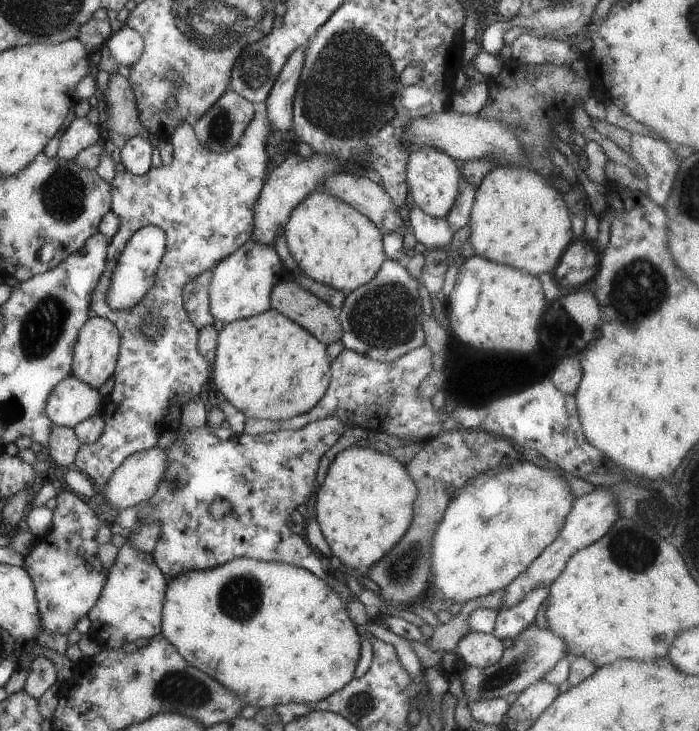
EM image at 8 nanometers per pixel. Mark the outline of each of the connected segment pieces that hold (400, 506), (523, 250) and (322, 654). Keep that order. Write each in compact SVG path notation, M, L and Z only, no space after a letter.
M350 445L338 452L329 463L323 483L315 489L309 505L321 534L333 554L333 561L343 570L365 575L367 568L379 560L407 530L412 517L412 504L418 487L402 465L391 453L381 453L371 448Z
M497 165L492 168L477 185L476 193L468 216L469 242L474 254L481 258L501 263L529 274L551 273L559 262L566 246L573 240L570 214L561 199L560 192L546 178L525 167L506 167Z
M235 557L208 569L183 571L174 577L167 578L160 612L160 633L177 649L185 662L232 690L246 705L257 706L258 709L285 703L312 703L329 696L347 684L352 679L355 664L359 660L359 635L355 627L347 614L345 602L335 591L332 591L327 582L311 571L292 564L245 557Z

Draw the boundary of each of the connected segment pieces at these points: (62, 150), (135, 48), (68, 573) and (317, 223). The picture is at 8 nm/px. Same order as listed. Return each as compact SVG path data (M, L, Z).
M75 117L69 122L64 134L59 136L56 156L63 160L74 159L81 150L95 143L99 136L103 136L101 123L89 124L85 117Z
M125 24L120 29L113 30L104 45L117 64L130 67L141 56L144 42L136 30Z
M65 491L57 493L55 499L51 530L49 534L35 538L35 544L23 556L22 567L33 581L41 630L51 635L67 635L75 628L77 620L86 616L99 598L106 583L107 570L96 555L100 544L95 539L95 533L102 523L89 503L81 501L74 493Z
M311 191L303 200L299 201L299 204L295 205L287 222L284 223L283 233L290 257L300 268L302 274L315 282L341 292L351 292L354 288L371 280L386 259L379 229L352 206L323 191Z

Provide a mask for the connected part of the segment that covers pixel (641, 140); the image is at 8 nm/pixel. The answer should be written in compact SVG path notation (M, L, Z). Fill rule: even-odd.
M631 134L630 140L632 158L644 168L647 176L647 197L661 207L671 190L681 160L667 143L639 134Z

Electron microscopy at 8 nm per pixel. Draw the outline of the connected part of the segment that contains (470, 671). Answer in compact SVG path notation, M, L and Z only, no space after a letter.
M529 623L514 636L512 645L503 649L501 658L495 664L484 669L466 667L461 672L461 688L457 691L456 698L463 697L469 705L471 701L505 698L511 692L519 694L530 684L539 681L545 672L555 666L557 660L564 657L568 658L566 644L560 636L553 634L547 627Z

